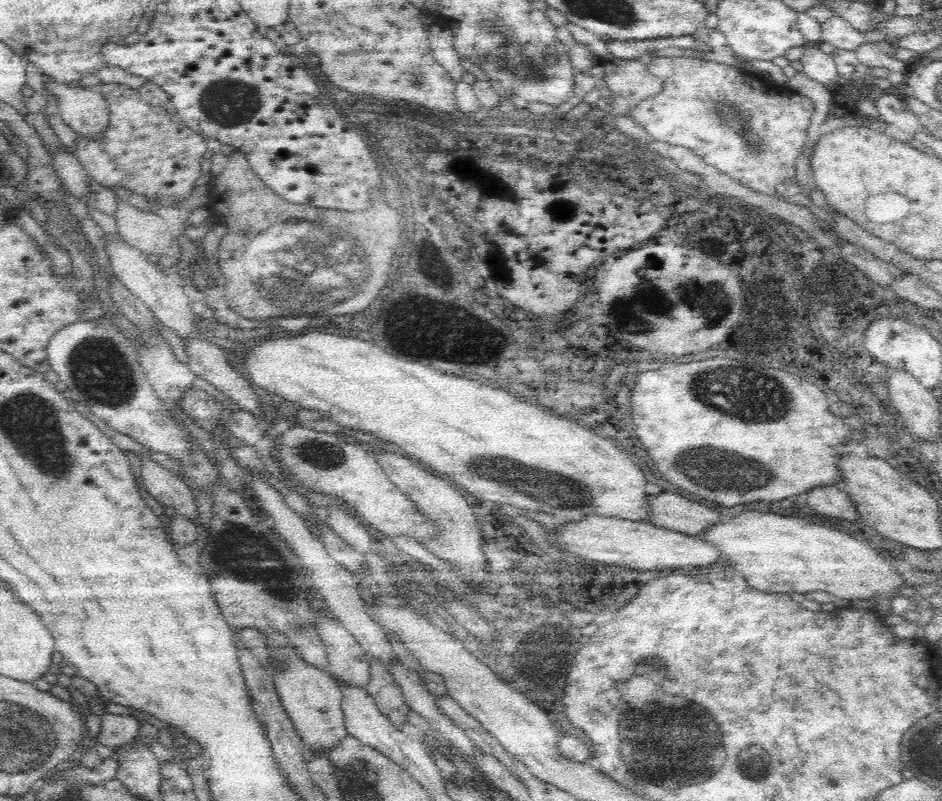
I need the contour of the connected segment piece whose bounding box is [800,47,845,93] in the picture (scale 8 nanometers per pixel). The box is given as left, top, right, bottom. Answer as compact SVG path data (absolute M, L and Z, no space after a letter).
M808 47L800 62L801 71L806 73L806 76L820 82L833 92L837 93L845 86L831 54L824 53L821 49Z

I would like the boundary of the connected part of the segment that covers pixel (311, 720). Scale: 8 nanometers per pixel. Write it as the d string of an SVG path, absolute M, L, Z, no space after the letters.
M267 633L270 647L274 649L274 659L277 658L277 649L280 649L282 659L287 662L287 667L278 671L273 676L277 693L280 694L281 703L288 716L292 718L298 734L306 744L307 750L322 750L332 748L338 740L347 734L342 710L343 692L340 683L332 678L326 671L312 667L298 657L296 651L289 645L288 637L280 633Z

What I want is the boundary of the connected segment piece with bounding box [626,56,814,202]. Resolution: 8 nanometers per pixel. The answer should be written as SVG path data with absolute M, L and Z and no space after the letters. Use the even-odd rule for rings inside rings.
M657 57L652 60L648 59L647 67L652 75L662 79L662 90L656 92L656 94L652 94L652 96L648 96L646 99L642 99L637 106L628 110L626 116L638 126L641 126L646 131L646 134L652 137L652 141L679 146L684 148L685 152L694 152L694 154L698 154L700 158L704 158L704 162L706 162L708 166L714 166L714 168L720 170L722 174L727 174L730 178L736 180L736 182L740 182L742 186L752 188L752 190L756 190L756 192L760 192L760 194L766 194L766 196L773 196L774 199L786 200L788 202L792 201L792 199L786 198L778 193L776 187L782 184L782 182L786 182L786 180L794 179L796 176L796 160L798 160L807 142L810 119L812 119L814 112L813 103L807 96L790 90L785 84L778 85L773 77L760 78L748 71L717 62L707 61L698 57Z

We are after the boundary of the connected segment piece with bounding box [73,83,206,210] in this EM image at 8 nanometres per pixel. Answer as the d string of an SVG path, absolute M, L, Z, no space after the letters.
M100 83L98 85L98 90L100 90L103 95L105 101L107 102L107 108L109 111L109 120L108 126L104 128L105 132L100 139L86 139L86 137L82 137L82 135L76 136L76 141L73 143L75 146L75 154L80 161L80 164L84 167L88 175L92 177L92 180L100 185L104 185L104 187L108 187L108 189L112 189L114 194L119 189L128 190L128 192L132 192L132 194L138 194L138 196L144 196L147 202L152 203L152 208L156 209L157 205L160 205L160 208L176 208L180 207L184 204L191 196L192 192L194 192L194 188L196 188L196 180L200 178L203 174L202 169L200 167L200 163L206 154L206 142L202 140L202 136L198 136L196 132L180 132L182 128L184 128L184 124L177 120L177 118L173 115L176 115L175 112L169 107L154 107L148 102L142 100L140 93L136 88L130 88L125 84L120 83Z

